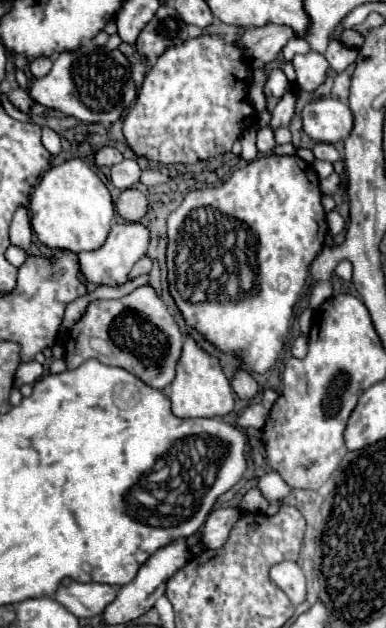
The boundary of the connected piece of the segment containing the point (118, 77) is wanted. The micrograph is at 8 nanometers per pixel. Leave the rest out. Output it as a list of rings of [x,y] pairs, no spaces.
[[[84,43],[74,53],[60,53],[54,61],[52,71],[42,79],[34,79],[34,83],[30,85],[30,99],[48,109],[76,117],[82,123],[116,121],[120,119],[122,109],[132,105],[132,101],[136,99],[136,85],[132,81],[130,61],[118,49],[108,51],[106,47]]]

